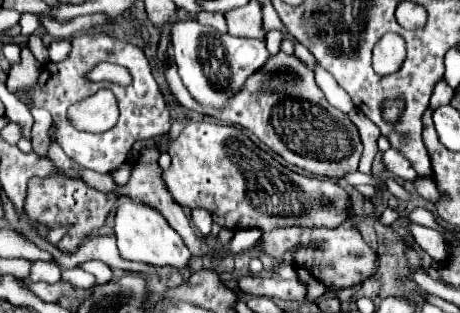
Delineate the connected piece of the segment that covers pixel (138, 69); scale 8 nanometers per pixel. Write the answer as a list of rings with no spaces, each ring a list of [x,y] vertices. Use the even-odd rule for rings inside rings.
[[[91,31],[91,33],[81,33],[81,35],[73,37],[71,53],[67,55],[67,59],[61,63],[47,63],[39,75],[37,85],[33,85],[27,93],[31,95],[31,101],[35,107],[47,109],[51,113],[53,127],[55,127],[55,141],[59,141],[65,155],[71,161],[75,161],[79,167],[91,169],[97,173],[113,173],[127,161],[135,141],[141,141],[141,139],[153,137],[153,135],[163,135],[163,133],[169,133],[169,129],[171,129],[169,107],[163,99],[163,93],[159,91],[155,77],[151,75],[151,65],[145,57],[143,49],[139,49],[131,43],[119,41],[113,35],[103,33],[103,31]],[[101,61],[109,61],[109,63],[127,67],[133,81],[127,87],[109,85],[109,89],[115,93],[117,103],[119,103],[119,121],[107,133],[93,135],[93,133],[75,129],[67,119],[67,109],[71,105],[91,97],[93,93],[97,93],[97,87],[101,89],[103,83],[97,85],[87,79],[87,73]]]

